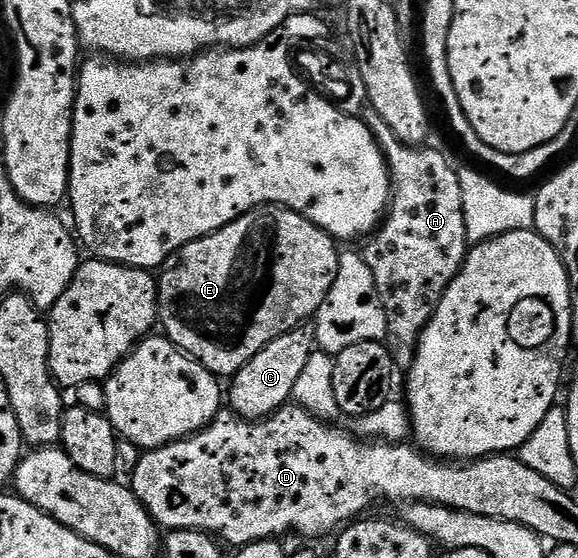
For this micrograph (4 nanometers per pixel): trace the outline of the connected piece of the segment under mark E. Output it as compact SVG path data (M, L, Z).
M264 205L253 209L239 219L227 223L227 227L187 243L181 250L171 254L165 260L157 277L157 315L160 328L165 328L162 329L164 336L168 337L169 342L176 349L181 350L188 357L195 358L204 369L211 371L214 377L232 379L249 360L254 359L255 355L258 355L259 351L263 351L272 340L278 339L285 332L289 332L299 325L306 324L310 319L316 318L323 299L327 299L327 291L331 291L331 283L335 283L338 256L338 242L319 227L315 227L315 223L311 223L303 215L290 209L284 209L281 205Z

